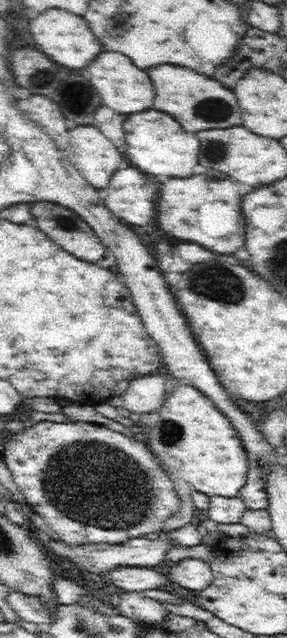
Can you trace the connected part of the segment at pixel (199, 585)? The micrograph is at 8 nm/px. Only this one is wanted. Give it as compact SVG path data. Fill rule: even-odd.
M195 558L180 560L168 572L169 581L183 589L200 592L213 583L213 571L210 563Z

